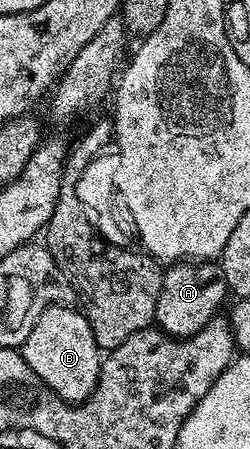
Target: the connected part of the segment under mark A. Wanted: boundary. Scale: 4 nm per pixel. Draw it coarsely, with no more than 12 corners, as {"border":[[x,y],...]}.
{"border":[[180,261],[163,273],[154,326],[197,334],[229,299],[215,261]]}

